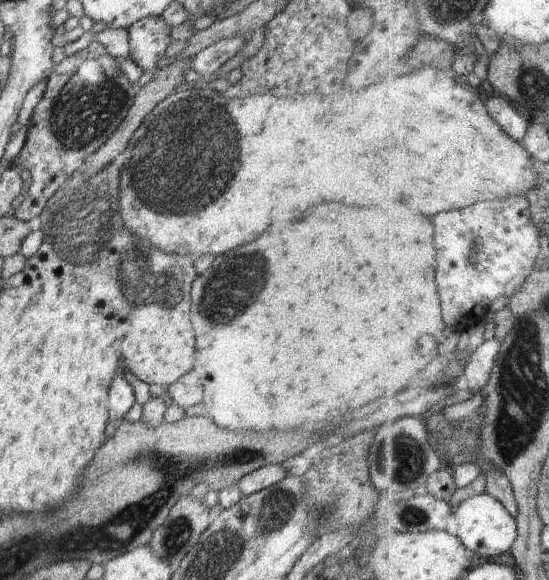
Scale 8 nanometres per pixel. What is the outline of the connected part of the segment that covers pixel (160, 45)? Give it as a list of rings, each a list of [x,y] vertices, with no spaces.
[[[148,17],[135,22],[126,30],[130,54],[142,72],[155,72],[158,62],[166,58],[166,48],[172,41],[171,26],[162,18]]]

